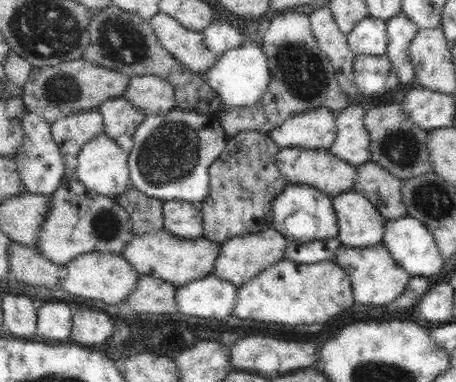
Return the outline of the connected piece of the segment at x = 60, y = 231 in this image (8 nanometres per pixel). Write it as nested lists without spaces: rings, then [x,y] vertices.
[[[73,176],[64,179],[61,186],[50,195],[50,208],[40,223],[40,232],[36,235],[34,246],[42,256],[46,256],[54,264],[67,265],[78,255],[92,251],[122,254],[124,245],[129,243],[132,237],[134,232],[132,232],[129,214],[116,202],[116,199],[87,190],[77,177]]]

